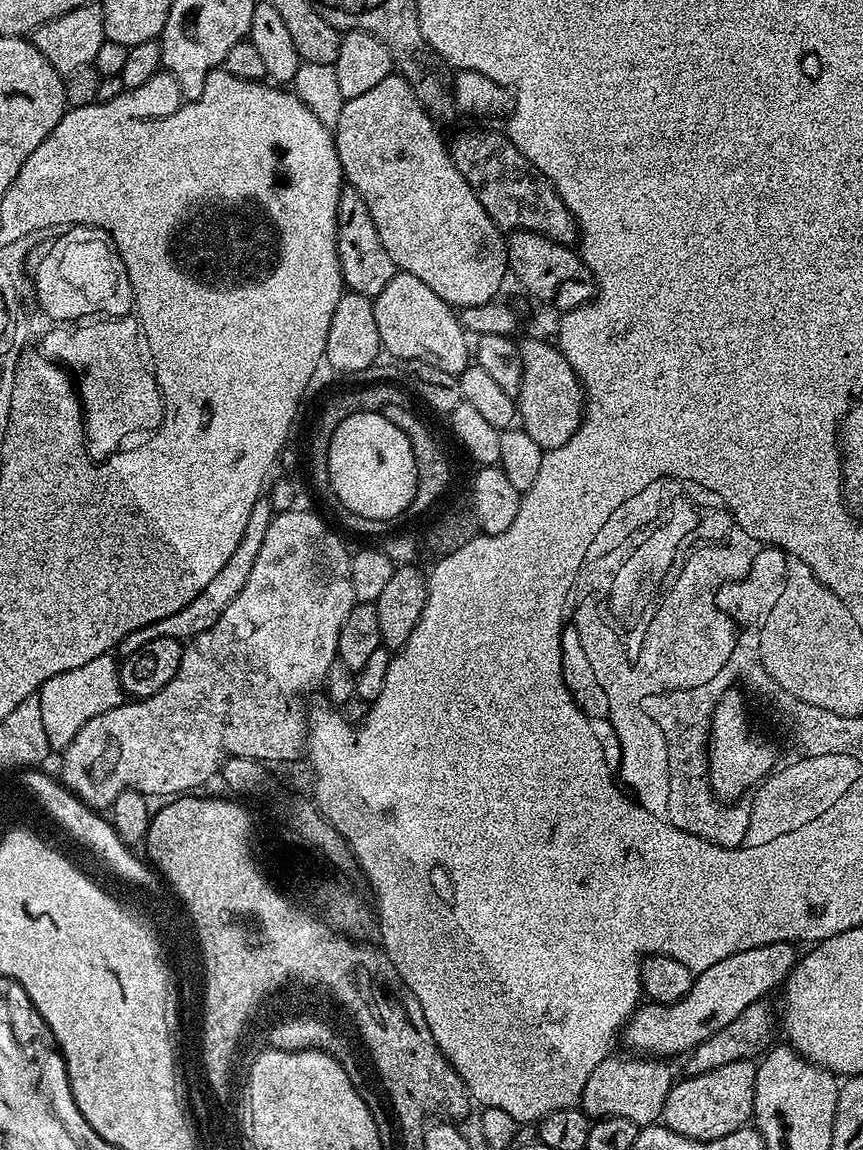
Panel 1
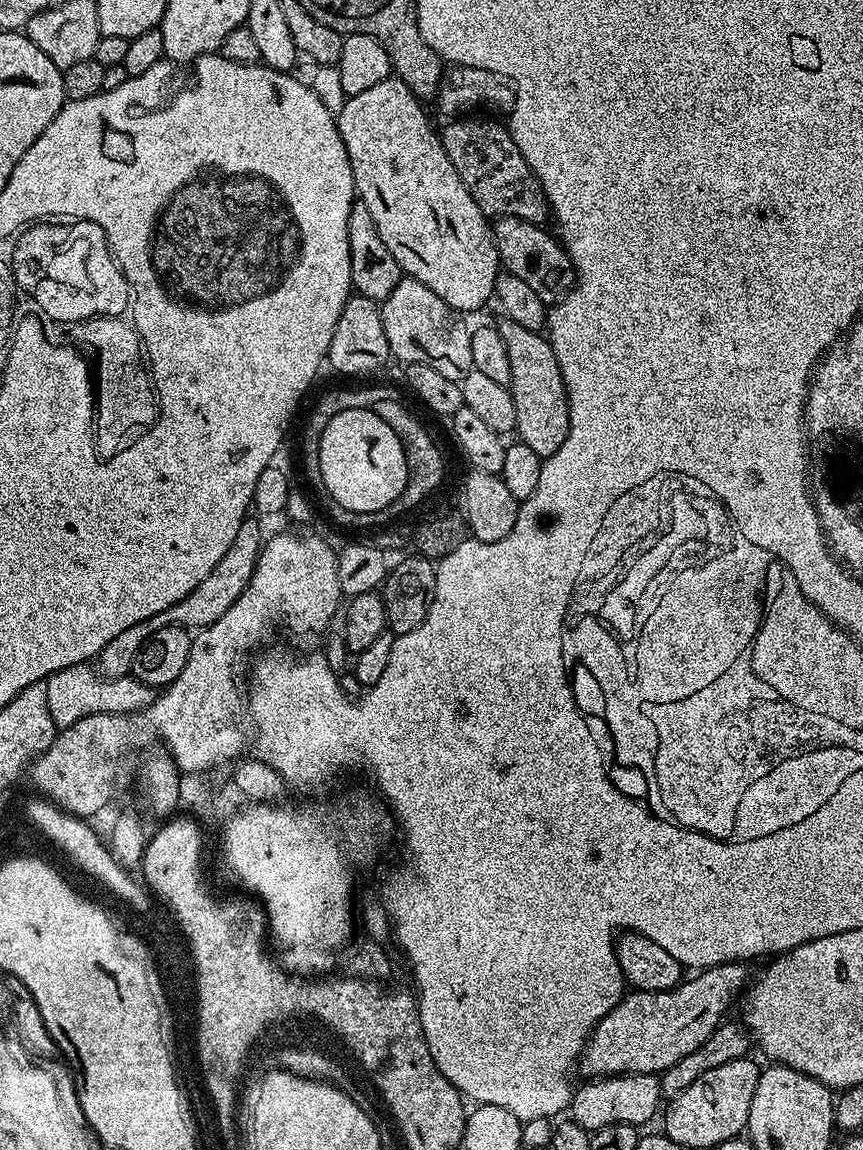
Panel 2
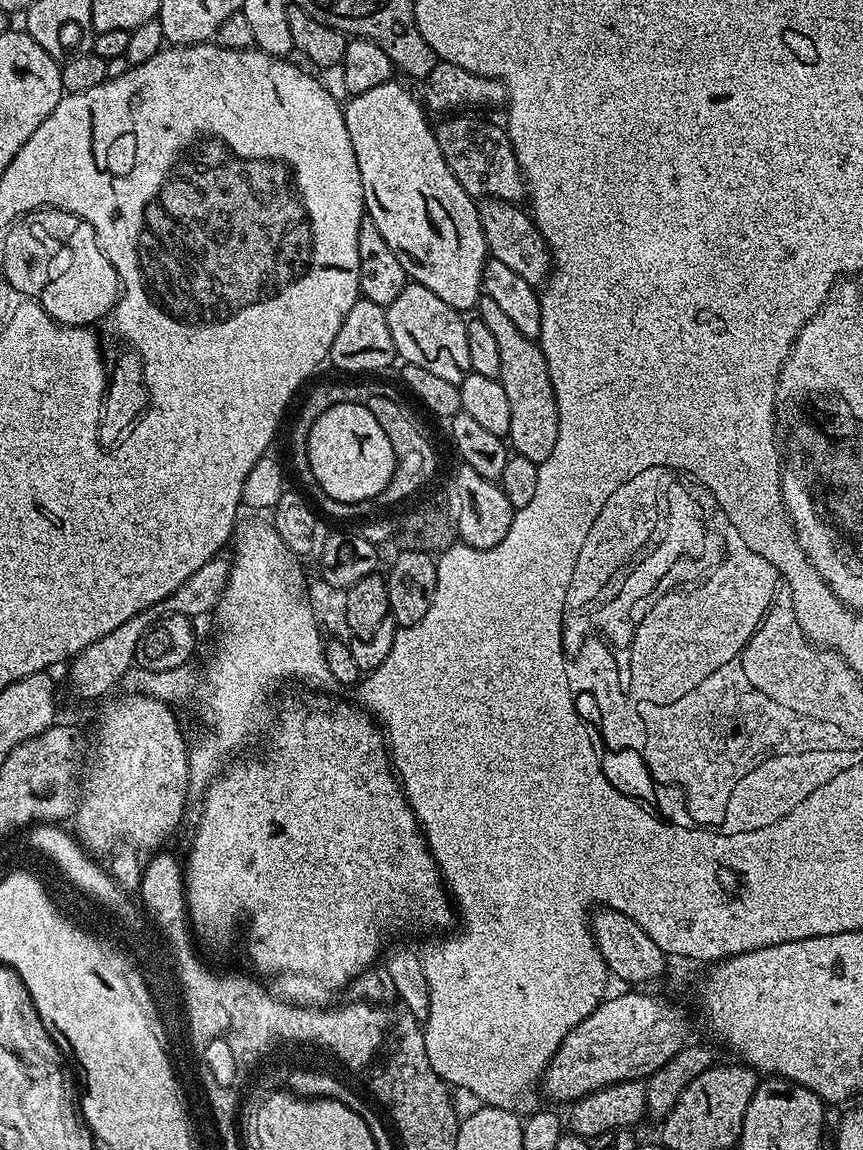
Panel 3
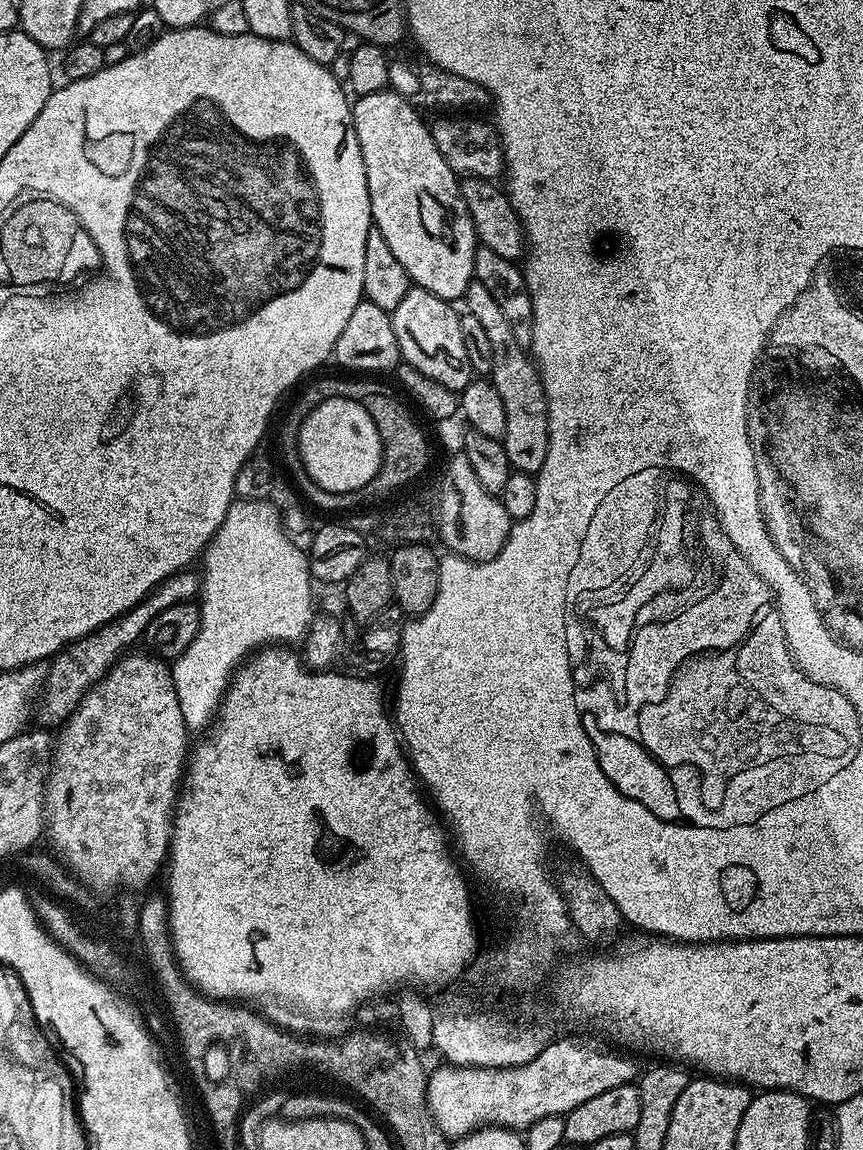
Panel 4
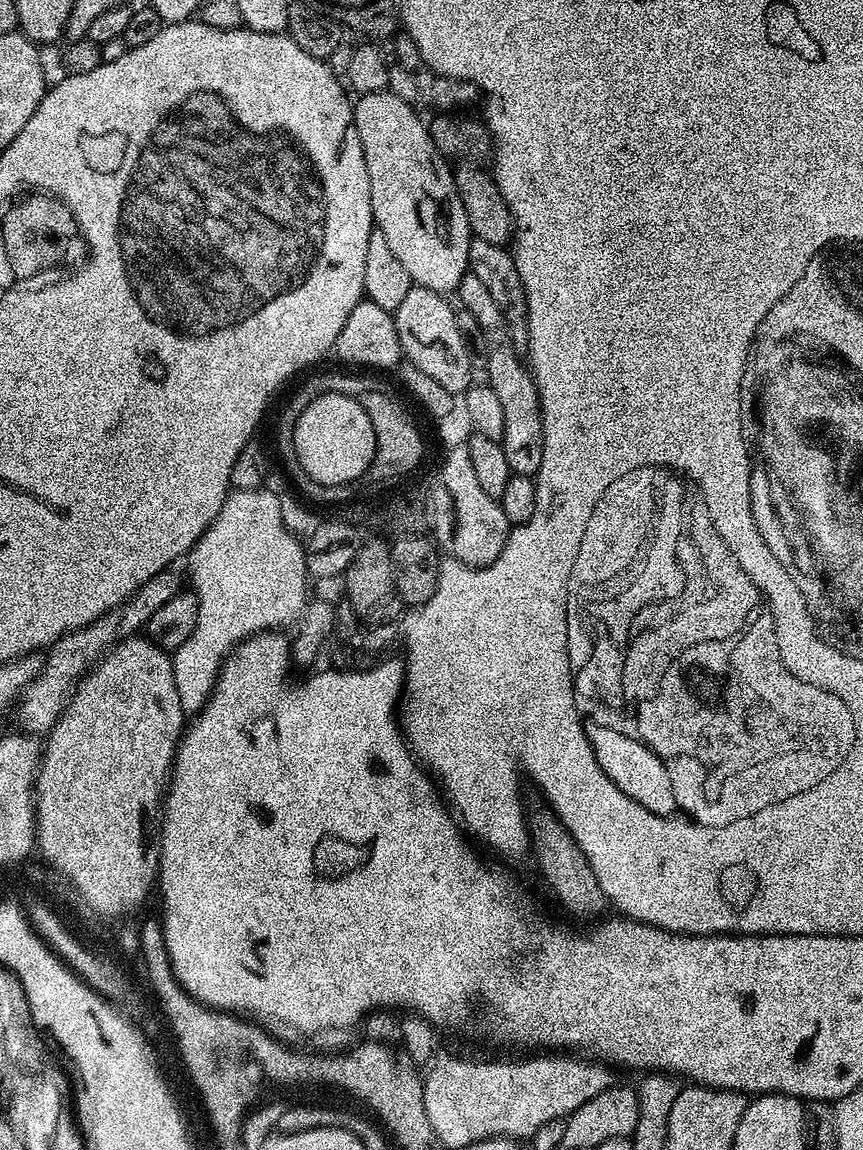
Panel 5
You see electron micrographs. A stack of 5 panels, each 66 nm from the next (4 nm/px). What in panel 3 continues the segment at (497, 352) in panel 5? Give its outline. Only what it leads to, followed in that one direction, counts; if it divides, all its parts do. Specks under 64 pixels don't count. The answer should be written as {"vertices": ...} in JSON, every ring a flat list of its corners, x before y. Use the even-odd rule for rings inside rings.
{"vertices":[[481,295,478,305,478,319,486,322,498,341,498,354,502,357,502,370,499,382,506,390,510,401,510,430,507,439,515,455,530,458,530,462,541,464,550,458,554,442,558,442,558,406,554,398,554,386,550,382,550,370,537,341,526,338,518,326,510,322,510,317,498,307,494,298]]}

